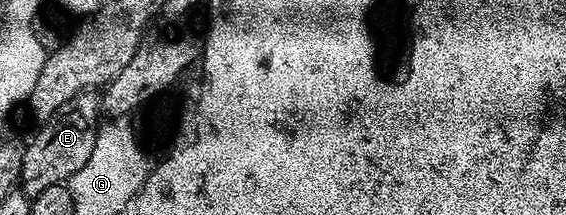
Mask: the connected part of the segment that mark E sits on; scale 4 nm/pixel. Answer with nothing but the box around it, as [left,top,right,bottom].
[19,90,103,196]

